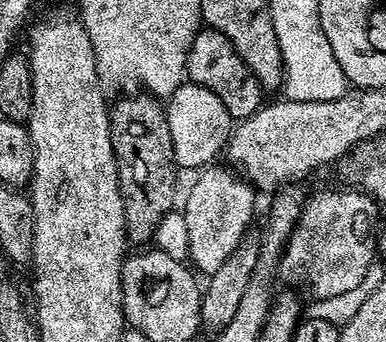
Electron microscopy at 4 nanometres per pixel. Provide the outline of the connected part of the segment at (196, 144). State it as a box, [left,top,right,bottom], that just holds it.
[165,82,233,169]

